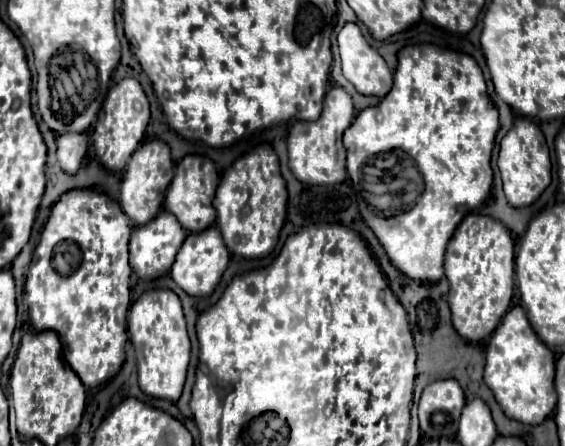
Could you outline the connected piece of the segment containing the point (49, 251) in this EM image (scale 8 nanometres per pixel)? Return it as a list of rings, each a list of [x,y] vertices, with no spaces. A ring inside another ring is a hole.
[[[70,189],[60,195],[52,205],[50,217],[40,235],[40,243],[34,249],[28,275],[26,275],[26,301],[30,313],[30,325],[36,331],[54,329],[60,337],[64,357],[76,371],[84,385],[96,387],[110,381],[124,363],[126,313],[130,305],[130,273],[128,263],[128,239],[130,225],[120,205],[108,195],[92,189]]]

